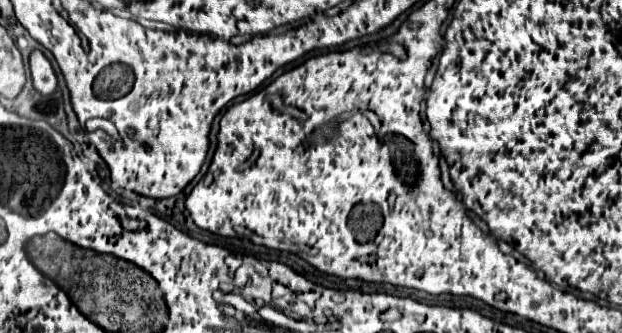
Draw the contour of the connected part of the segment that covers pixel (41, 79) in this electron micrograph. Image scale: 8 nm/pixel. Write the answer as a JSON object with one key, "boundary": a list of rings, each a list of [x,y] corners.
{"boundary":[[[33,50],[29,58],[29,68],[33,76],[35,90],[41,94],[53,94],[57,90],[57,76],[51,62],[45,58],[41,50]]]}

